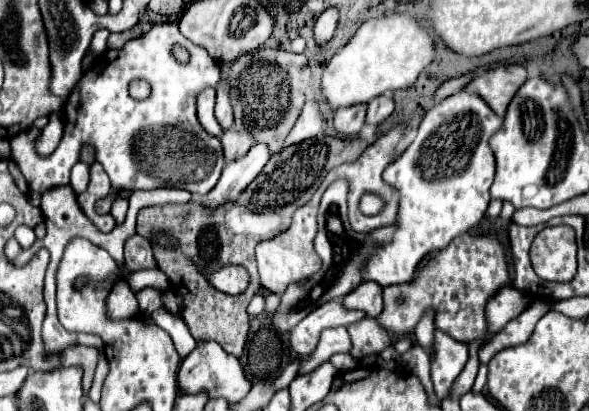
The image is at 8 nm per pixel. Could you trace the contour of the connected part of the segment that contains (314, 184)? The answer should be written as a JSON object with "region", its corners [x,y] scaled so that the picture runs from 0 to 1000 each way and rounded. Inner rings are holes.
{"region":[[[559,328],[494,353],[457,387],[450,411],[426,445],[426,455],[419,455],[409,484],[402,484],[399,494],[382,494],[362,518],[331,489],[317,499],[287,494],[246,504],[236,513],[233,567],[239,577],[256,586],[263,572],[280,567],[297,591],[304,591],[290,606],[260,596],[260,616],[267,650],[287,679],[287,698],[307,713],[314,727],[314,752],[307,771],[331,825],[368,830],[385,859],[409,869],[423,810],[419,742],[443,703],[433,640],[433,596],[487,562],[501,509],[508,509],[531,479],[555,416],[582,397],[599,397],[623,363],[623,353],[626,348],[616,338],[572,338]],[[385,645],[409,645],[423,659],[423,698],[406,718],[385,718],[358,698],[358,689],[351,684],[355,659],[365,664]]]}

